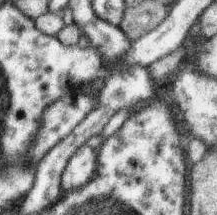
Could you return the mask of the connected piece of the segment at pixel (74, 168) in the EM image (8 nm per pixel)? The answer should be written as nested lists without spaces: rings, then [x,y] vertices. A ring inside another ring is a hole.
[[[85,144],[76,149],[68,158],[60,178],[60,187],[63,194],[68,190],[81,188],[91,180],[97,168],[96,153],[96,150]]]

